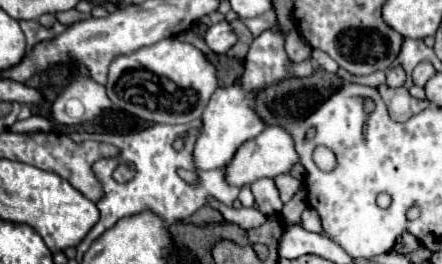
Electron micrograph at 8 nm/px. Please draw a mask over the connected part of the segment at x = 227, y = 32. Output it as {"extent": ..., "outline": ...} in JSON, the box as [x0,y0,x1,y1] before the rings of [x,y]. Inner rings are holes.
{"extent":[206,20,236,54],"outline":[[[224,20],[218,24],[212,24],[206,32],[206,44],[216,52],[216,54],[226,54],[234,44],[236,44],[236,34],[232,26]]]}

